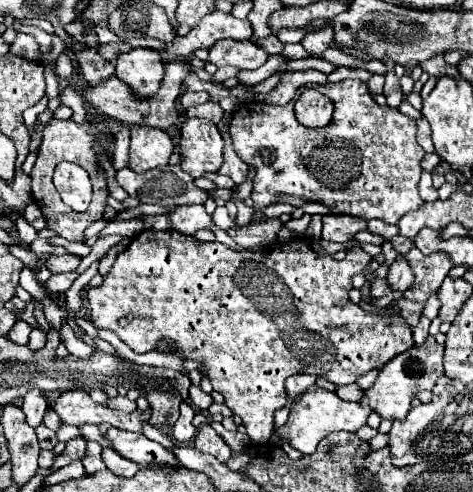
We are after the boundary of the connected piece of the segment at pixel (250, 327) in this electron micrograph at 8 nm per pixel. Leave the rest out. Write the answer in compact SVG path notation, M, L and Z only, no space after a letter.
M143 230L141 234L137 234L131 244L117 256L113 268L109 270L109 274L103 278L103 284L101 286L95 286L87 292L87 304L89 304L89 320L95 322L95 326L99 328L109 328L113 330L131 350L143 354L143 352L151 352L151 350L157 350L159 342L161 340L171 340L175 344L175 350L171 350L173 356L177 358L191 358L191 360L199 360L201 362L201 376L207 376L209 382L213 384L213 390L221 392L225 396L225 404L237 414L241 416L245 428L247 428L247 436L251 438L253 444L265 444L271 436L271 432L274 431L274 414L275 410L283 408L285 406L285 380L293 374L315 374L315 376L321 376L321 378L327 378L329 382L341 386L341 384L351 384L355 382L359 376L367 374L369 370L373 368L381 368L385 366L391 358L395 358L397 354L409 350L413 346L413 336L411 336L411 326L403 320L403 316L399 314L399 310L395 308L395 302L387 306L387 312L385 314L373 314L373 312L365 312L359 304L353 304L349 300L349 290L353 288L351 286L351 280L353 276L357 274L363 274L365 280L373 280L375 278L375 272L367 272L369 264L371 264L371 256L363 250L363 248L351 248L345 256L345 260L335 260L333 256L327 256L327 254L319 254L311 248L309 240L303 236L297 236L297 240L291 240L291 242L281 242L277 240L275 246L267 248L267 250L261 250L261 252L255 252L255 250L233 250L217 240L213 242L203 242L203 240L197 240L193 236L187 236L187 234L181 234L177 230L161 230L161 232L155 232L155 230Z

